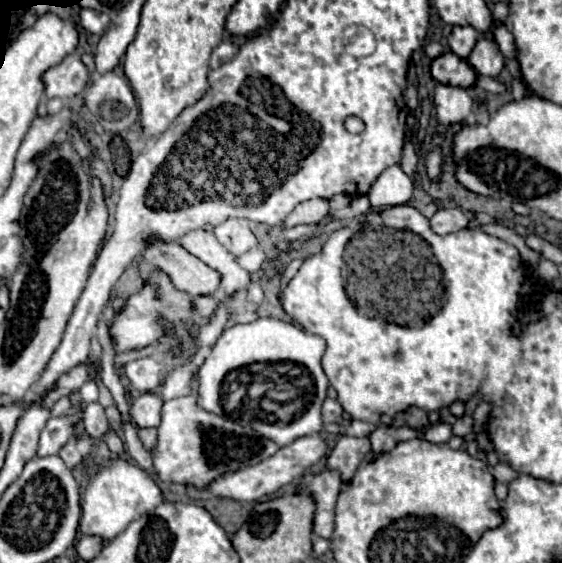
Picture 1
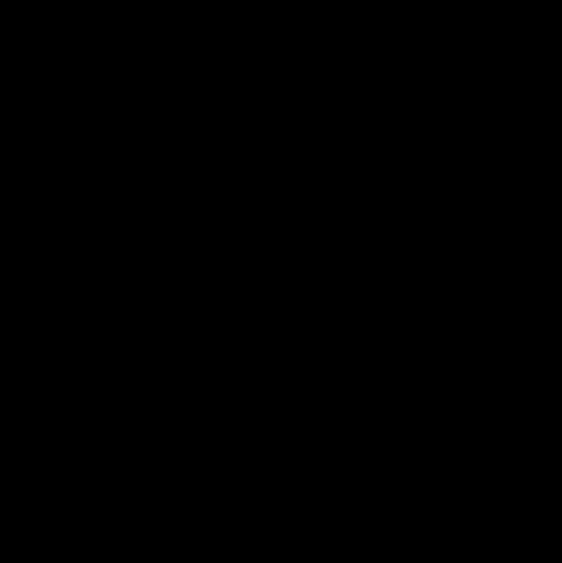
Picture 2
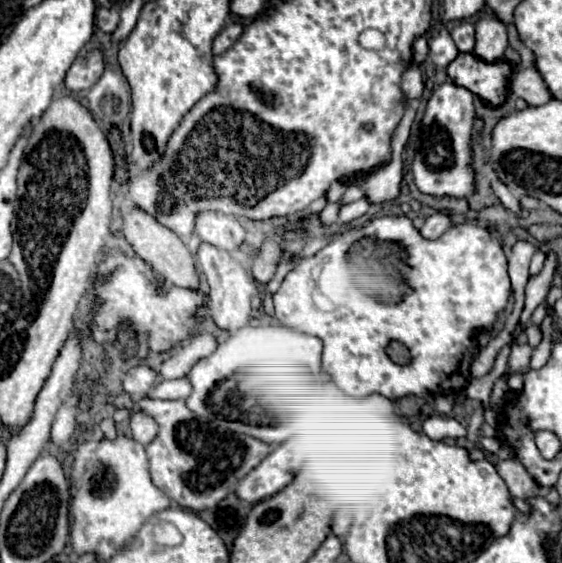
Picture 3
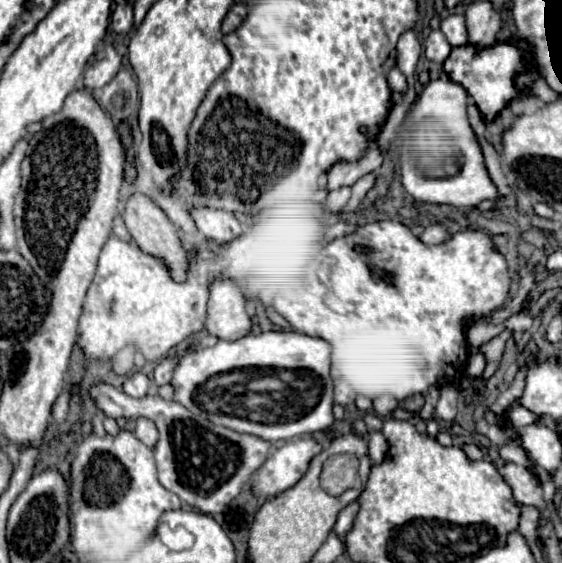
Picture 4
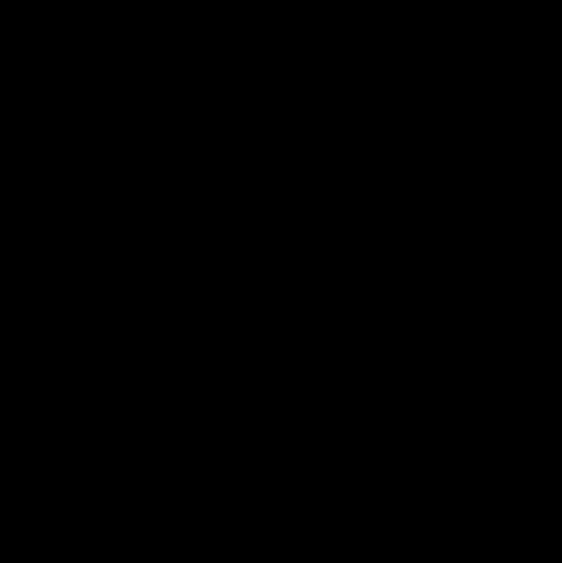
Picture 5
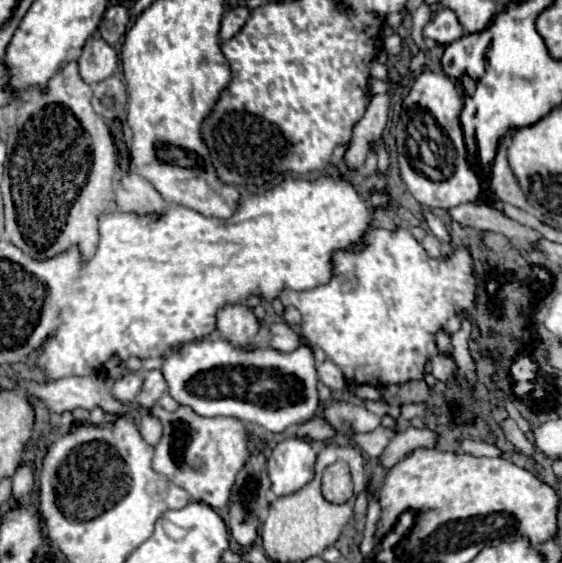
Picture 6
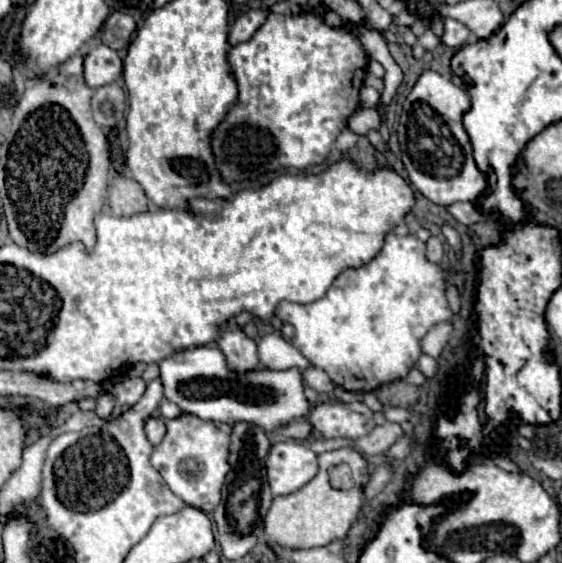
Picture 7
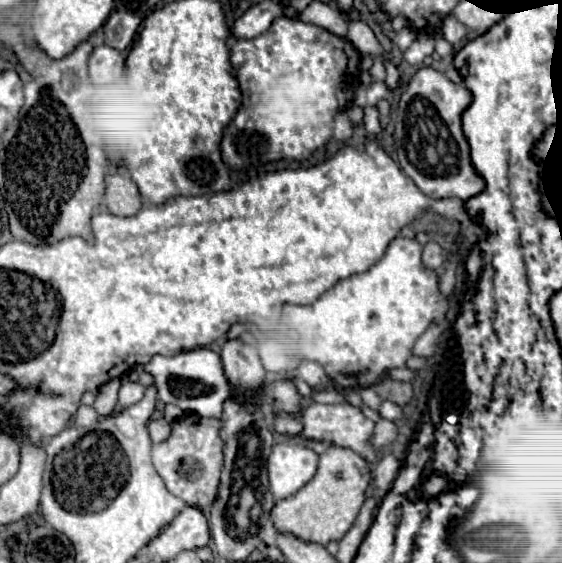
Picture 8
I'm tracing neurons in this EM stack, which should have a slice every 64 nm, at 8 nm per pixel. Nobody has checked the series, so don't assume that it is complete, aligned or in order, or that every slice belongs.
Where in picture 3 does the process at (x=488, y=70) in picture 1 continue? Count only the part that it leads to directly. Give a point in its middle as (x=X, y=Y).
(x=491, y=35)

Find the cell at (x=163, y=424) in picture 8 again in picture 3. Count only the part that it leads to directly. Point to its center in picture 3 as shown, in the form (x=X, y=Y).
(x=145, y=429)

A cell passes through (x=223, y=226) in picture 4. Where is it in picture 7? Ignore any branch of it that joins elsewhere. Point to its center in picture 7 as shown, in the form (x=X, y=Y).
(x=177, y=73)

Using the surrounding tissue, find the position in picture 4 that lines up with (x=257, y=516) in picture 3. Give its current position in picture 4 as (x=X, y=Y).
(x=262, y=515)

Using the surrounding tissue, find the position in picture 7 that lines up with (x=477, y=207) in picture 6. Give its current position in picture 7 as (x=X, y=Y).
(x=485, y=204)

